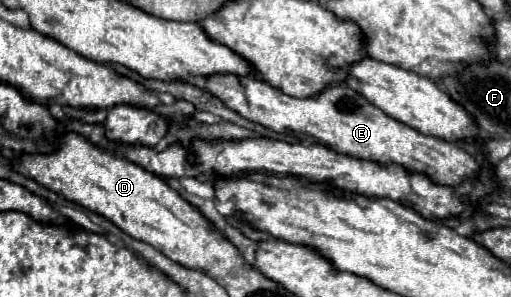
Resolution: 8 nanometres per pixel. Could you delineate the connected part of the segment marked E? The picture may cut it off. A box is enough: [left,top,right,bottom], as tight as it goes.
[204,74,478,186]

